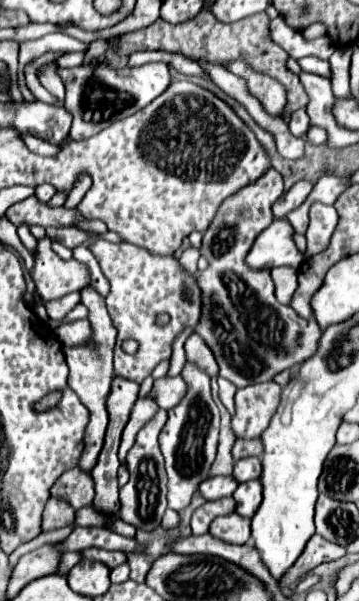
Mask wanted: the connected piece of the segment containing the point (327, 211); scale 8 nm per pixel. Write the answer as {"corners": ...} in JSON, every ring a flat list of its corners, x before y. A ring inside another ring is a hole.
{"corners":[[312,203,310,207,310,227,306,233,308,239,308,257,324,251,330,243,330,237,336,229,338,213,332,205]]}

